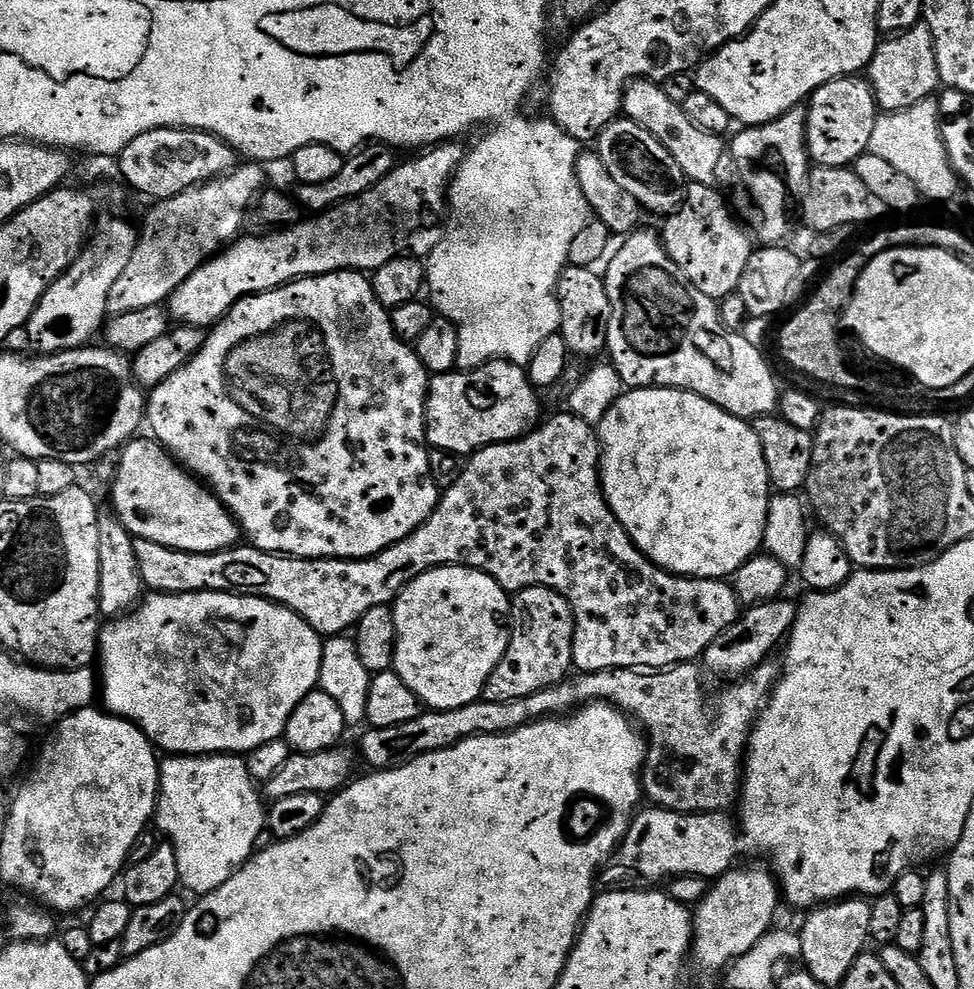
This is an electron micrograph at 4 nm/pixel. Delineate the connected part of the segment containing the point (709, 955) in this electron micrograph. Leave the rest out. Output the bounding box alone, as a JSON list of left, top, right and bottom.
[691,867,782,972]

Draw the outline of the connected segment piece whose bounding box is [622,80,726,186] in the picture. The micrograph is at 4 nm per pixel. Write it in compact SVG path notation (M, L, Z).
M633 80L624 93L622 112L627 119L642 126L642 130L654 134L654 138L658 138L658 142L670 150L670 158L682 166L685 177L691 183L719 185L720 163L726 160L725 141L713 132L694 126L694 122L690 122L685 114L683 104L674 102L657 81Z

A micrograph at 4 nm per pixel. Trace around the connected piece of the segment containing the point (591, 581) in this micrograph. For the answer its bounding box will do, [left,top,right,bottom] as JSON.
[136,410,742,673]

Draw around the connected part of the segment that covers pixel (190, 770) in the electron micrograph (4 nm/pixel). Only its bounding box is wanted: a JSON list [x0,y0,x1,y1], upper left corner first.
[154,739,290,894]

